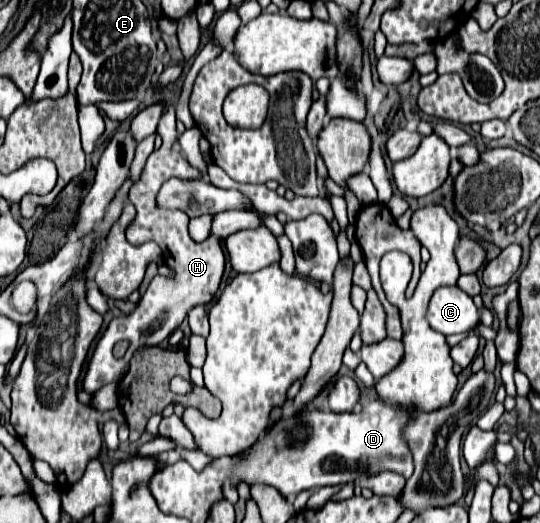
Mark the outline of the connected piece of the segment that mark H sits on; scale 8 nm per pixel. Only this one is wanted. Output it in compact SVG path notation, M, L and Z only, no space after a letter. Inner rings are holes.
M166 106L160 124L158 124L158 134L162 136L162 146L158 150L154 150L144 166L144 174L140 178L140 182L136 182L130 188L130 196L132 204L136 206L138 214L134 218L134 222L128 226L126 230L126 238L130 244L140 244L142 242L142 232L144 232L144 240L154 240L160 248L164 248L164 262L170 266L170 270L174 272L172 278L166 276L156 276L146 294L142 296L142 300L138 302L136 310L128 316L120 316L114 318L110 322L110 326L106 328L106 332L102 334L102 338L96 344L96 350L90 358L88 364L88 386L84 386L86 392L94 394L98 392L104 384L116 384L118 378L122 378L126 364L124 360L116 360L112 356L112 348L116 342L120 340L130 340L130 344L138 346L138 344L146 344L148 340L156 344L160 344L162 340L166 340L186 318L186 314L194 308L194 306L206 306L214 300L222 276L224 276L224 268L226 268L226 254L224 254L224 246L222 246L222 238L218 236L210 236L204 242L196 242L190 238L188 234L188 222L190 218L182 212L182 210L168 210L158 206L156 196L160 186L170 180L170 178L180 178L180 180L200 180L204 178L202 172L194 166L188 164L188 160L182 156L180 148L178 148L178 132L176 132L176 116L174 116L174 106Z

